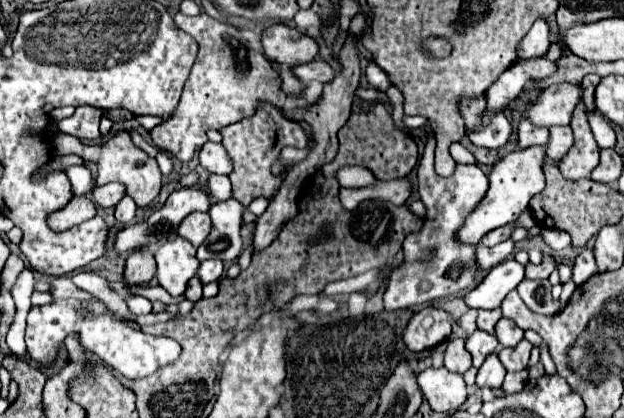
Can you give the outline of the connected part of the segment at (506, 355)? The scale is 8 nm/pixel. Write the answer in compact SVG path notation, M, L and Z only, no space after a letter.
M523 339L517 347L513 349L501 349L497 355L499 355L499 361L503 363L503 367L507 371L523 371L529 363L529 353L531 353L531 343L527 339Z

